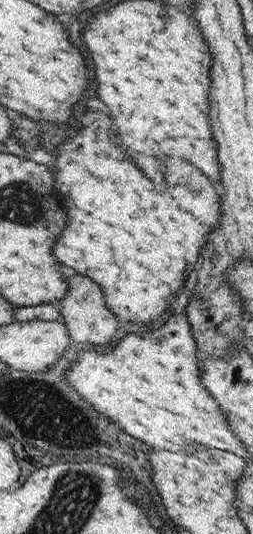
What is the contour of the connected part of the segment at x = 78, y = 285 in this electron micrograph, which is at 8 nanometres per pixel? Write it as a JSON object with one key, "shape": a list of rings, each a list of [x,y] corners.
{"shape":[[[71,271],[66,282],[69,284],[69,292],[62,301],[56,304],[60,307],[62,324],[68,328],[71,340],[73,342],[90,342],[90,344],[99,344],[100,346],[110,344],[114,340],[120,320],[106,308],[104,293],[100,290],[100,285],[87,276]]]}

